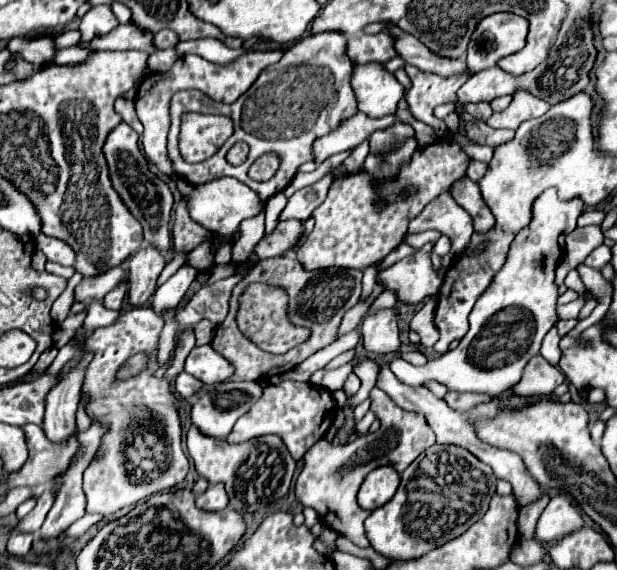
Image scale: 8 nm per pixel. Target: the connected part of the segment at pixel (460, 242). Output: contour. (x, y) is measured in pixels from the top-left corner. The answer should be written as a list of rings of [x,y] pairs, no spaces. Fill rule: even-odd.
[[[442,193],[440,199],[436,197],[436,199],[434,199],[434,201],[432,201],[424,211],[422,211],[422,215],[418,215],[418,219],[414,219],[414,223],[410,223],[408,233],[422,233],[422,231],[426,231],[426,229],[442,231],[444,235],[448,235],[448,237],[452,239],[452,251],[444,257],[444,263],[442,263],[442,267],[444,267],[442,273],[440,273],[440,277],[442,277],[444,271],[452,265],[454,255],[466,247],[468,239],[470,239],[472,233],[474,233],[474,225],[470,223],[470,215],[466,215],[466,211],[462,211],[462,207],[458,207],[458,203],[454,203],[452,195],[450,195],[450,193]]]

